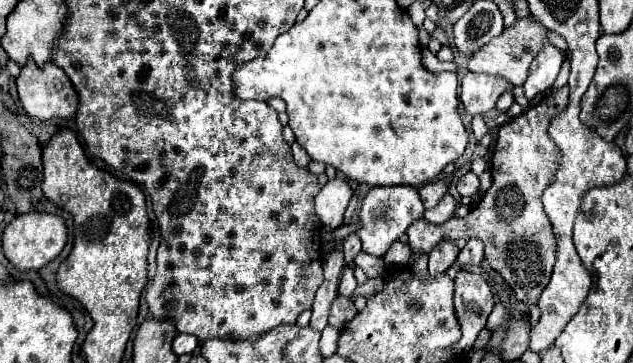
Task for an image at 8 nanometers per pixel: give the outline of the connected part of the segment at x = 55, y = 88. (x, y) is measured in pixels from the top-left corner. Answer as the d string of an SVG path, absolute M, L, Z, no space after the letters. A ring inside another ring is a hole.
M27 60L27 64L21 68L21 74L17 76L17 92L19 100L25 108L25 112L39 120L51 120L51 118L73 118L77 112L77 92L67 78L67 74L55 66L53 62L47 62L43 68L39 68L33 60Z

